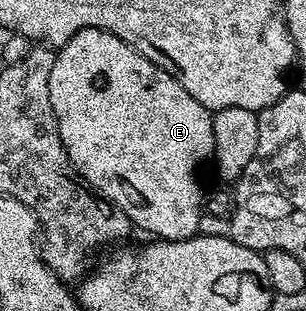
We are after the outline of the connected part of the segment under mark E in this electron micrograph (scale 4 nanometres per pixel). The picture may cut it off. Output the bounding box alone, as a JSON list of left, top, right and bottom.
[48,28,214,242]

